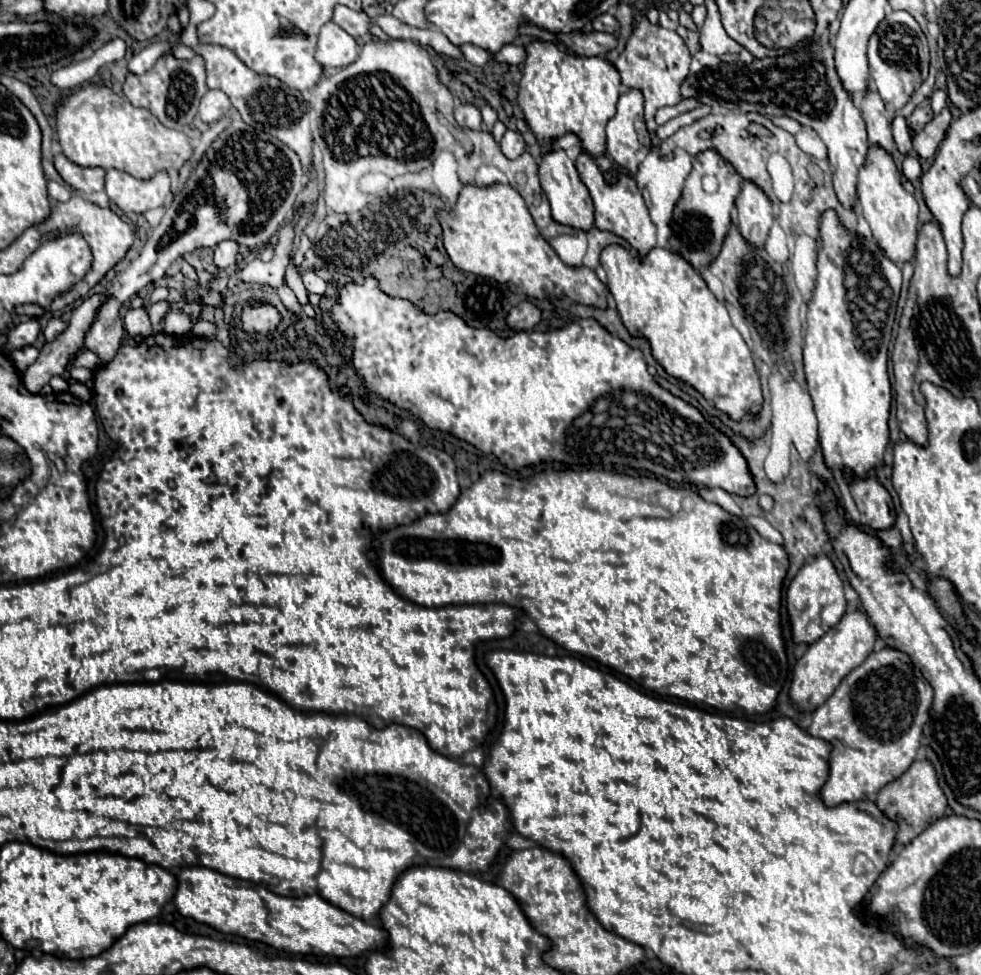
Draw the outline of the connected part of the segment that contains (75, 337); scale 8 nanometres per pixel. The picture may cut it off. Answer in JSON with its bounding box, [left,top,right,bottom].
[24,294,106,394]

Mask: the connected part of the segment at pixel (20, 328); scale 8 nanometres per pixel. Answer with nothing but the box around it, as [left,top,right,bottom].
[6,320,40,354]

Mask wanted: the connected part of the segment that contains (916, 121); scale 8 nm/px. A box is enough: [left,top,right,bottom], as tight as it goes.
[908,100,934,132]

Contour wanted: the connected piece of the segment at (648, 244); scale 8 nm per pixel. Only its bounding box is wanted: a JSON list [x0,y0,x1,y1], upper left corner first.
[576,152,656,254]

